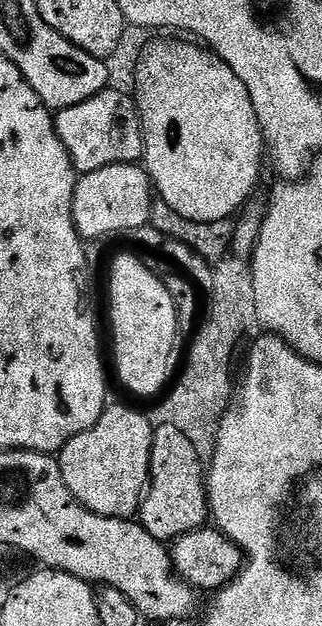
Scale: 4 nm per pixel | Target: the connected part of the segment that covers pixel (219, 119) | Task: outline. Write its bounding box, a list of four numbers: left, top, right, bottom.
[132,38,264,221]

